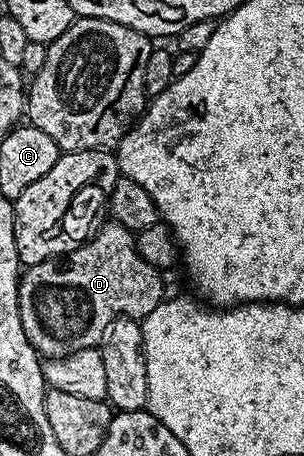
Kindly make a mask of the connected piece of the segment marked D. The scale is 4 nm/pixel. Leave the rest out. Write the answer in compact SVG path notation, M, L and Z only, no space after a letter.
M110 219L107 222L103 229L101 226L71 253L50 257L47 261L29 266L21 274L18 283L18 314L24 335L28 335L28 343L43 358L67 357L76 351L97 349L106 340L106 332L116 318L147 317L163 301L160 272L152 267L152 263L144 263L144 259L140 259L140 251L136 251L134 242L135 234L125 229L119 221Z

